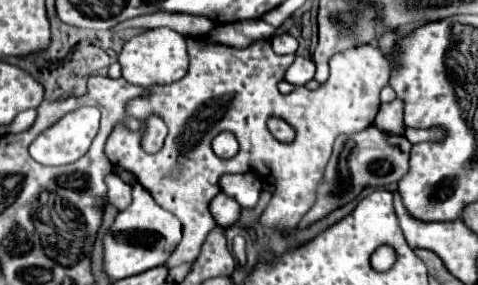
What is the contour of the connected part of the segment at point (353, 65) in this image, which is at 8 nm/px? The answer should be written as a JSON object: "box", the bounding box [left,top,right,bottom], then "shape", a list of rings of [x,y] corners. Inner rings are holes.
{"box":[106,37,388,269],"shape":[[[186,37],[186,45],[188,45],[190,67],[188,67],[188,73],[180,81],[174,81],[170,85],[148,87],[146,95],[130,99],[126,103],[126,109],[128,109],[126,113],[130,117],[140,117],[140,115],[150,115],[150,113],[162,115],[162,119],[168,125],[168,137],[164,141],[164,147],[160,149],[160,153],[154,153],[154,155],[144,153],[140,149],[140,133],[132,133],[128,127],[124,127],[124,123],[122,125],[118,123],[106,141],[106,157],[114,165],[118,165],[126,171],[132,171],[134,177],[138,179],[138,183],[150,191],[152,199],[162,209],[176,215],[182,223],[182,241],[178,243],[178,247],[170,255],[170,259],[164,263],[166,269],[172,269],[186,261],[194,261],[200,253],[200,247],[202,247],[206,235],[216,227],[216,221],[212,219],[212,215],[208,211],[208,203],[220,191],[218,179],[222,173],[252,171],[252,173],[258,173],[258,177],[262,181],[272,183],[274,194],[260,217],[260,223],[266,227],[288,227],[288,229],[296,227],[316,201],[316,189],[324,177],[324,169],[330,159],[334,139],[342,133],[356,133],[374,123],[374,117],[380,107],[380,97],[378,97],[380,89],[388,83],[388,63],[384,61],[384,57],[380,57],[380,51],[372,45],[358,45],[356,49],[350,47],[346,51],[336,53],[330,59],[330,77],[326,83],[322,83],[316,91],[310,91],[306,87],[296,87],[288,95],[282,95],[278,91],[276,83],[282,81],[284,71],[294,61],[294,55],[276,55],[272,51],[272,45],[268,39],[254,41],[252,45],[248,45],[244,49],[228,47],[228,45],[220,45],[220,43],[216,45],[214,41],[206,41],[206,37]],[[346,73],[350,73],[348,77],[352,77],[352,87],[350,87],[350,83],[346,83],[342,79],[342,77],[346,77]],[[272,115],[278,115],[278,117],[286,119],[290,125],[294,125],[296,139],[292,143],[280,143],[270,135],[266,121]],[[220,131],[234,133],[240,143],[240,151],[232,159],[216,157],[210,147],[212,135],[216,135]]]}

